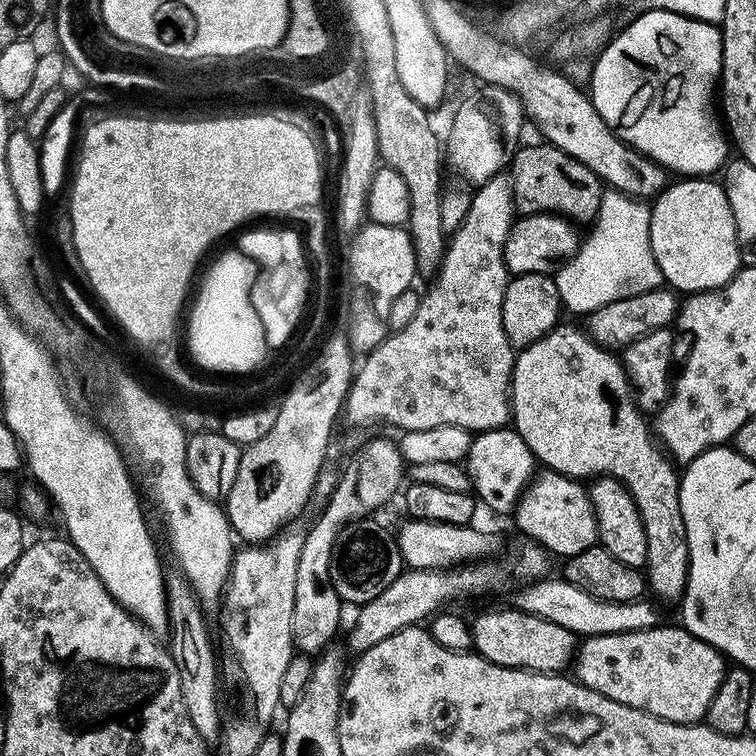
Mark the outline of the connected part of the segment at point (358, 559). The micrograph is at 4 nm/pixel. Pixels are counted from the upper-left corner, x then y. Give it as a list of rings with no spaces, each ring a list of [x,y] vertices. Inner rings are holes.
[[[372,522],[357,523],[339,541],[338,562],[332,565],[332,585],[345,605],[359,606],[378,598],[406,568],[395,535],[380,524],[368,523]]]

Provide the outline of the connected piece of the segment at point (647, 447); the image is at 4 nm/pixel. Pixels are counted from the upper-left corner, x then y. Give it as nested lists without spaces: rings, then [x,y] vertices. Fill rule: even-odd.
[[[567,322],[553,328],[550,334],[529,348],[519,349],[512,366],[510,420],[545,469],[573,478],[611,478],[623,484],[632,495],[646,534],[647,591],[653,592],[657,601],[676,602],[683,597],[688,581],[688,539],[680,505],[681,473],[672,457],[658,443],[649,421],[648,424],[644,421],[645,413],[634,395],[623,363],[611,355],[615,356],[607,347],[596,344],[583,327],[575,328]]]

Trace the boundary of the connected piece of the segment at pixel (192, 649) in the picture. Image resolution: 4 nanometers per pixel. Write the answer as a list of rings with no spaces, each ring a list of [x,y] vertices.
[[[169,575],[166,580],[168,601],[168,631],[172,644],[170,651],[176,663],[180,665],[183,701],[194,728],[205,744],[214,746],[222,738],[222,719],[218,712],[216,692],[216,652],[212,649],[212,640],[208,637],[208,624],[204,621],[202,602],[196,593],[188,587],[183,575]]]

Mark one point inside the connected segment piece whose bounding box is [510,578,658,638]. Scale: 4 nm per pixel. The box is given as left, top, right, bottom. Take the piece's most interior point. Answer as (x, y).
(559, 601)

